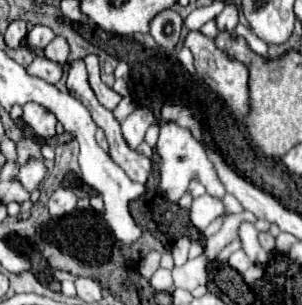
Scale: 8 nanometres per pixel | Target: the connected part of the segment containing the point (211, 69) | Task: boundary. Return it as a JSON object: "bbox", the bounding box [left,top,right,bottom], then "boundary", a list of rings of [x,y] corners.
{"bbox":[184,31,248,115],"boundary":[[[192,31],[188,37],[186,37],[186,41],[184,41],[184,45],[192,51],[192,55],[194,55],[194,69],[196,69],[196,73],[198,73],[198,77],[212,89],[212,91],[216,91],[224,101],[226,101],[226,105],[228,107],[232,107],[232,111],[236,113],[236,115],[246,115],[246,107],[248,107],[248,71],[246,71],[246,67],[242,65],[242,63],[238,63],[238,61],[234,61],[234,59],[228,59],[228,55],[224,53],[224,51],[218,51],[216,47],[214,47],[214,41],[212,39],[208,39],[208,37],[204,37],[200,31]]]}

